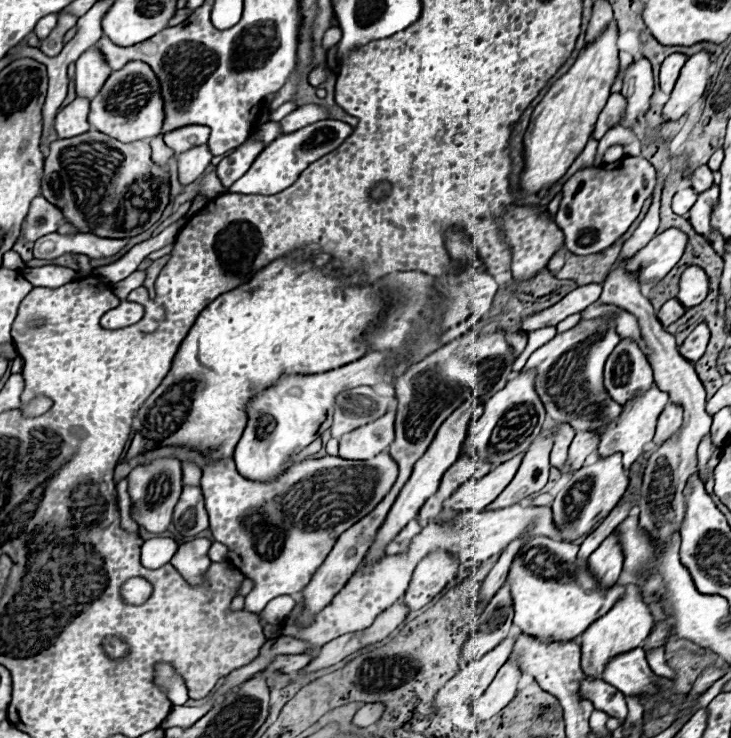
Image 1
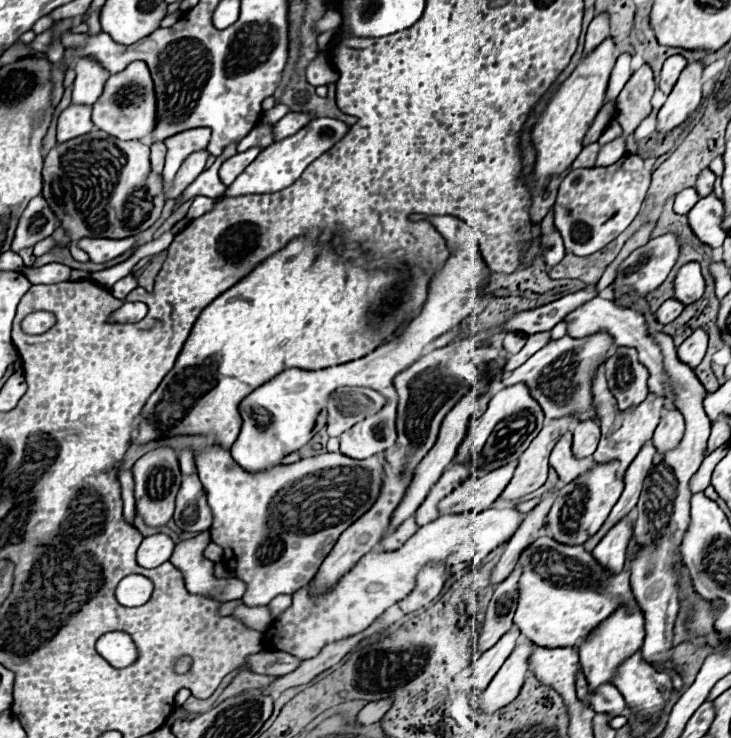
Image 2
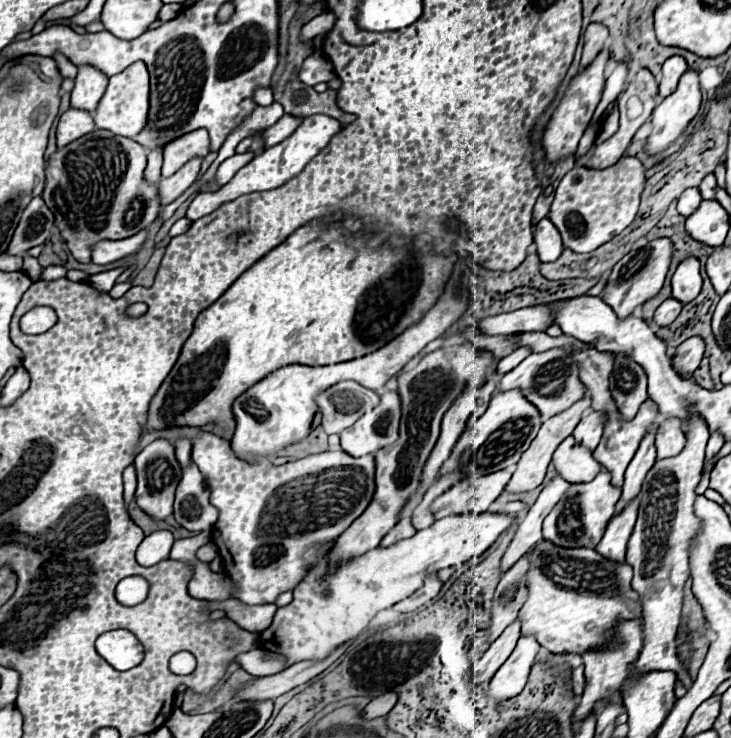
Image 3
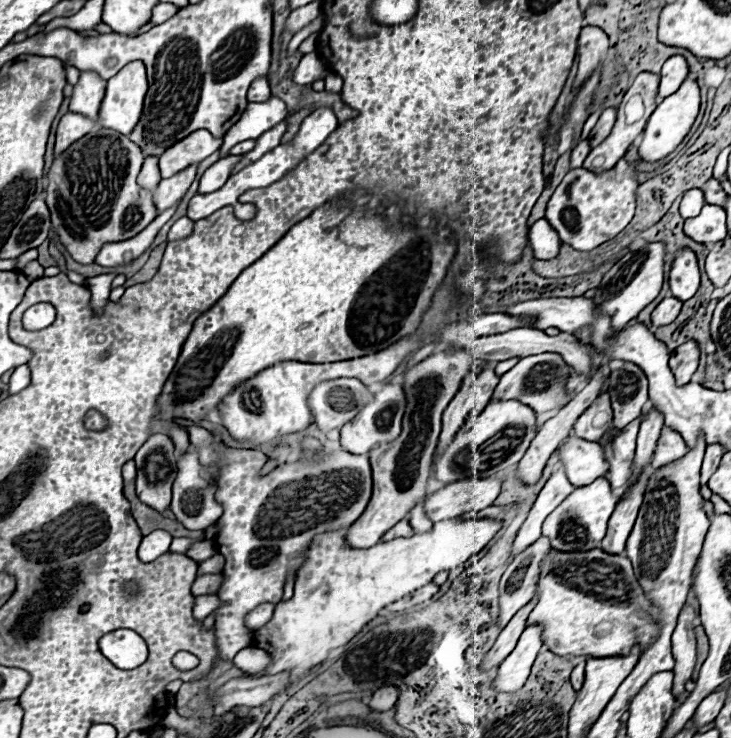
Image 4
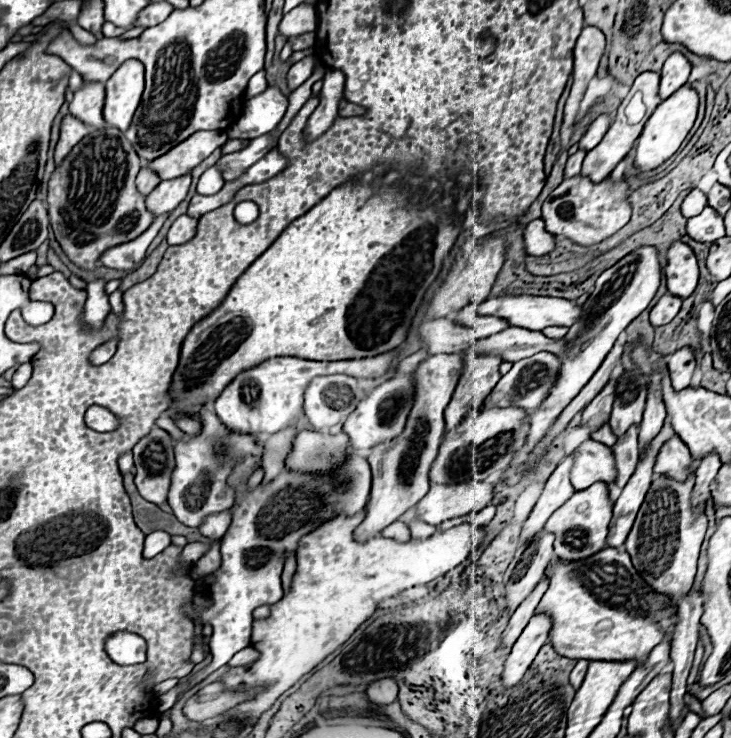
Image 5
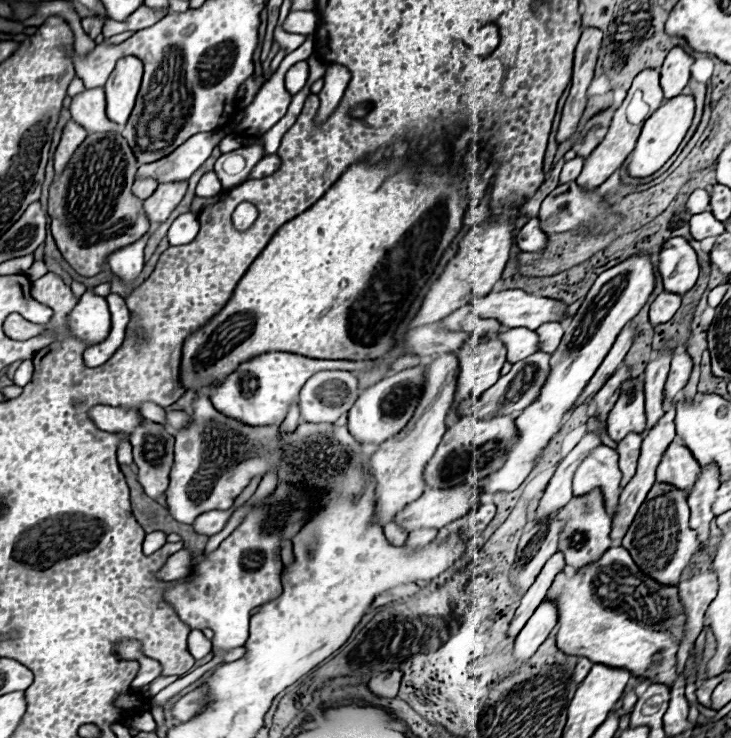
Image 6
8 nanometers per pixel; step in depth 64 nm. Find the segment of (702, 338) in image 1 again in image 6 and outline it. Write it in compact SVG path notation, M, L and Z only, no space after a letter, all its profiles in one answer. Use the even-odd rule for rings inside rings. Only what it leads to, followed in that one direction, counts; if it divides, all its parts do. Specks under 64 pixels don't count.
M676 352L670 362L670 374L664 386L664 406L670 406L670 400L688 384L692 372L692 358L688 352Z

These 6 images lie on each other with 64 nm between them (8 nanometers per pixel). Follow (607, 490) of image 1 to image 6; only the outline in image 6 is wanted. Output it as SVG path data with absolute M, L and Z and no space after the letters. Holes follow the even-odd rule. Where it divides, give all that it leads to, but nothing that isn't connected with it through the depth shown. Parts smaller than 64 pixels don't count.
M596 488L584 496L574 496L554 516L554 520L564 520L564 528L560 530L560 540L558 540L558 552L564 554L564 560L568 566L582 568L586 564L592 564L612 546L612 540L610 540L612 516L604 508L604 498L602 498L600 488Z

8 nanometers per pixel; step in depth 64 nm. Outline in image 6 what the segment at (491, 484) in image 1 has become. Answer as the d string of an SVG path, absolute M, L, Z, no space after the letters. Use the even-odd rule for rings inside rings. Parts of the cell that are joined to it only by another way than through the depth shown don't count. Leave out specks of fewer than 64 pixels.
M474 484L456 486L450 490L426 490L420 500L408 504L400 514L396 514L396 522L406 530L414 528L436 528L440 530L452 520L466 516L472 508L482 504L482 488Z

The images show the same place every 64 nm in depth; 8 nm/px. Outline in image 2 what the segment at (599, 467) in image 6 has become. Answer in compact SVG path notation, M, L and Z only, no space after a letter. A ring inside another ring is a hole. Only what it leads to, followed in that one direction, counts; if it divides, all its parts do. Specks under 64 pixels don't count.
M566 432L558 444L554 446L552 454L550 454L550 466L558 472L558 476L564 482L572 482L576 476L588 472L594 462L590 462L588 458L584 460L576 460L572 454L572 432Z

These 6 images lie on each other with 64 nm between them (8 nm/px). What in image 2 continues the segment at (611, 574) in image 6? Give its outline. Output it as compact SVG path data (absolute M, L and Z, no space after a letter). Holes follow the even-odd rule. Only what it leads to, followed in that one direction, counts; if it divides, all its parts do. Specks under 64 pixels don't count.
M542 536L520 554L516 568L522 568L522 576L518 580L514 624L520 628L522 636L534 640L538 646L578 648L580 642L616 608L636 608L628 582L630 572L610 576L582 546L568 546Z

